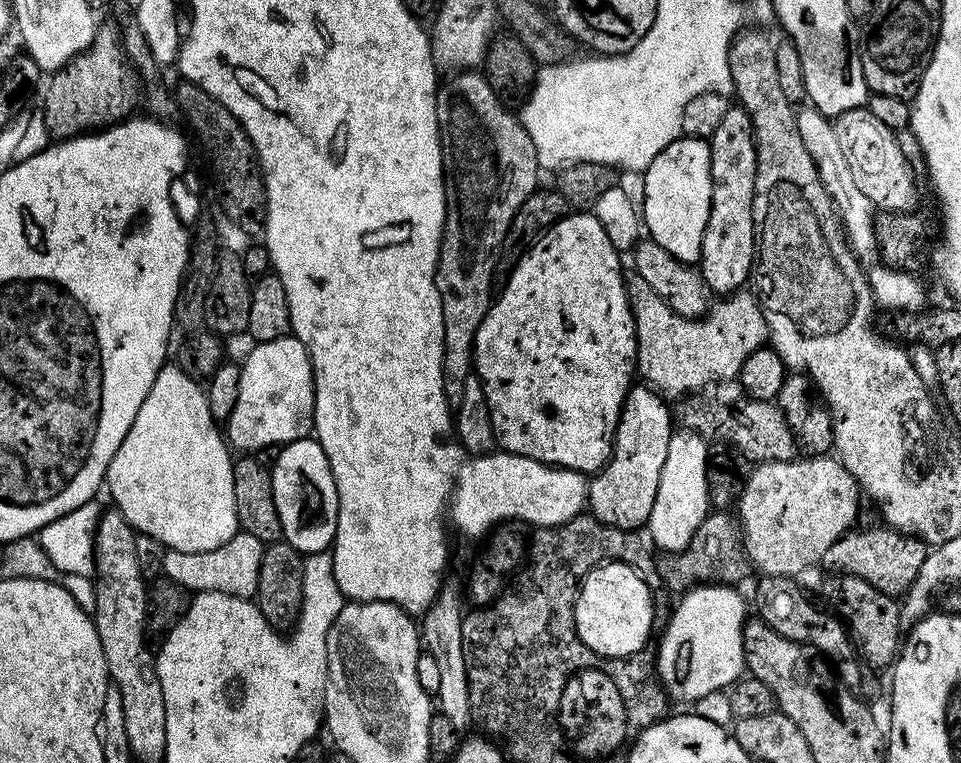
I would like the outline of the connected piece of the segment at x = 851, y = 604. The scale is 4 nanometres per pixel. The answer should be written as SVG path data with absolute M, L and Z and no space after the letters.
M828 574L825 577L824 596L828 599L827 607L844 621L858 649L859 659L872 670L891 669L902 647L901 605L893 597L882 594L882 590L874 590L870 582L862 582L862 578L839 574Z

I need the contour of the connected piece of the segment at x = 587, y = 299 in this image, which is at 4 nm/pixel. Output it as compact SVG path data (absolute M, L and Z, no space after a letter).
M576 210L557 220L521 256L524 257L517 262L516 269L509 274L504 289L501 292L499 289L498 295L493 299L492 307L489 308L486 318L482 318L482 326L478 326L478 334L476 335L474 372L480 377L480 385L484 387L484 397L490 410L496 443L503 451L510 452L514 456L525 456L538 461L539 464L551 464L554 468L569 468L575 472L595 474L612 457L612 443L616 437L620 411L638 372L636 367L636 327L632 317L632 308L628 304L626 276L625 273L620 273L621 253L610 242L606 230L602 230L602 222L598 222L595 214L588 210Z

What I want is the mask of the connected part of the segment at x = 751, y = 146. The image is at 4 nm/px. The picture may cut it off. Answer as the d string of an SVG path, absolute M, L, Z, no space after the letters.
M730 106L722 122L714 130L708 140L710 146L710 174L712 175L712 201L710 202L710 218L706 222L706 230L702 234L702 250L698 267L708 287L716 294L731 294L743 289L749 283L752 274L752 261L756 258L756 231L754 230L754 182L758 170L758 154L754 126L750 122L750 114L739 106Z

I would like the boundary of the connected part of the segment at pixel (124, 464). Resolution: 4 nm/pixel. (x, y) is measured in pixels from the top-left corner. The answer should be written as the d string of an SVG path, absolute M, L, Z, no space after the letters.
M165 363L150 386L150 394L138 406L138 414L122 446L118 446L118 454L114 454L106 477L106 488L112 491L111 503L132 529L158 538L165 549L187 552L214 550L230 542L240 527L234 506L234 456L221 429L220 432L216 429L219 427L212 419L212 405L205 389L203 392L196 384L199 383L179 363Z

